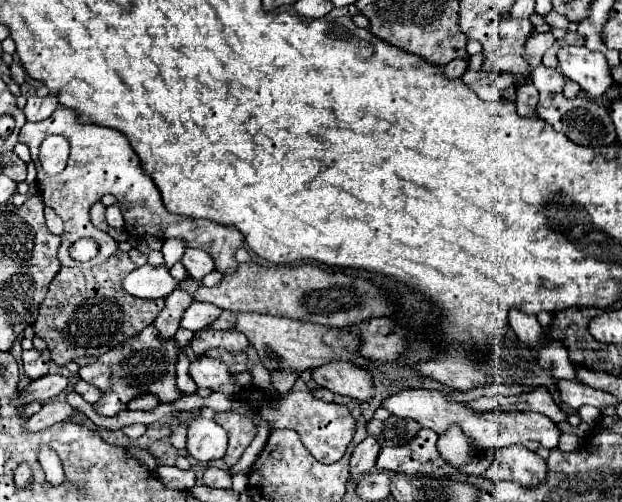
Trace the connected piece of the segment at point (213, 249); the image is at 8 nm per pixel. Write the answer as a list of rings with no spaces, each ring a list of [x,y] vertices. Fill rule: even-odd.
[[[58,107],[46,121],[38,121],[38,123],[26,123],[20,129],[20,143],[28,145],[32,161],[38,169],[38,189],[40,195],[44,199],[44,203],[48,207],[52,207],[60,219],[64,221],[64,235],[62,235],[62,247],[58,251],[58,259],[62,265],[80,265],[78,261],[74,261],[70,257],[70,245],[76,243],[78,239],[90,237],[96,241],[94,237],[93,224],[90,222],[90,207],[106,193],[118,197],[116,201],[120,203],[122,215],[126,217],[126,229],[132,237],[144,237],[144,235],[154,235],[160,239],[170,239],[170,237],[180,237],[186,241],[188,247],[194,249],[202,249],[206,251],[214,263],[216,269],[222,275],[232,275],[234,269],[238,269],[238,261],[234,259],[236,249],[242,247],[244,239],[242,233],[236,227],[226,227],[226,225],[216,225],[214,221],[206,221],[206,219],[190,219],[190,217],[182,217],[182,215],[174,215],[170,213],[160,197],[160,191],[156,189],[154,181],[150,177],[144,175],[144,171],[140,169],[140,161],[136,157],[136,153],[132,151],[128,139],[116,131],[116,129],[108,129],[102,125],[82,125],[76,119],[74,111],[66,111],[66,107]],[[46,135],[64,135],[70,141],[70,159],[66,169],[60,175],[48,175],[42,171],[42,165],[38,163],[39,147],[42,139],[46,139]]]

